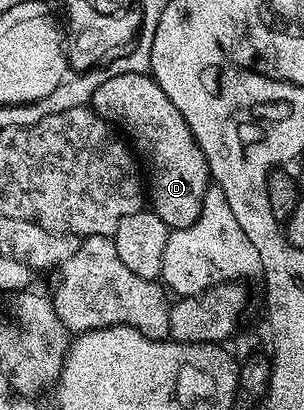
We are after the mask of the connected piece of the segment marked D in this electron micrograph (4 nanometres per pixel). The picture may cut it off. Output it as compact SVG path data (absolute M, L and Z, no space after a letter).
M148 72L114 74L114 78L106 78L106 82L102 82L102 86L98 86L98 90L94 90L90 107L101 118L119 129L141 157L143 157L142 155L148 156L146 192L150 197L151 211L156 212L158 218L162 218L162 222L166 222L166 226L170 230L190 226L200 216L204 196L210 187L208 163L186 122L186 118L182 118L182 114L178 114L174 102L170 102L170 98L166 98L162 86L158 86L158 82L153 80Z

